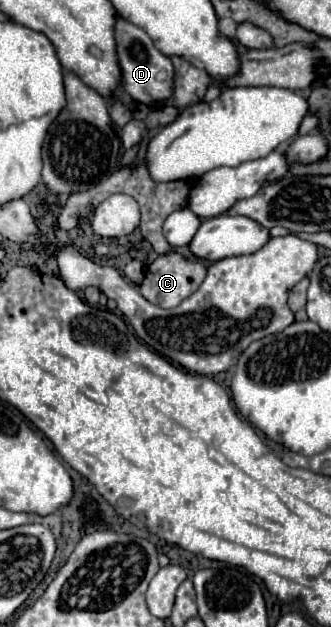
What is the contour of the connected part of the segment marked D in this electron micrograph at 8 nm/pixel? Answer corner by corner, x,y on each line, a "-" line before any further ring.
117,18
115,44
117,44
119,66
121,66
121,86
133,100
141,104
155,104
171,96
171,82
173,82
171,60
153,46
153,40
141,28
137,28
125,18

